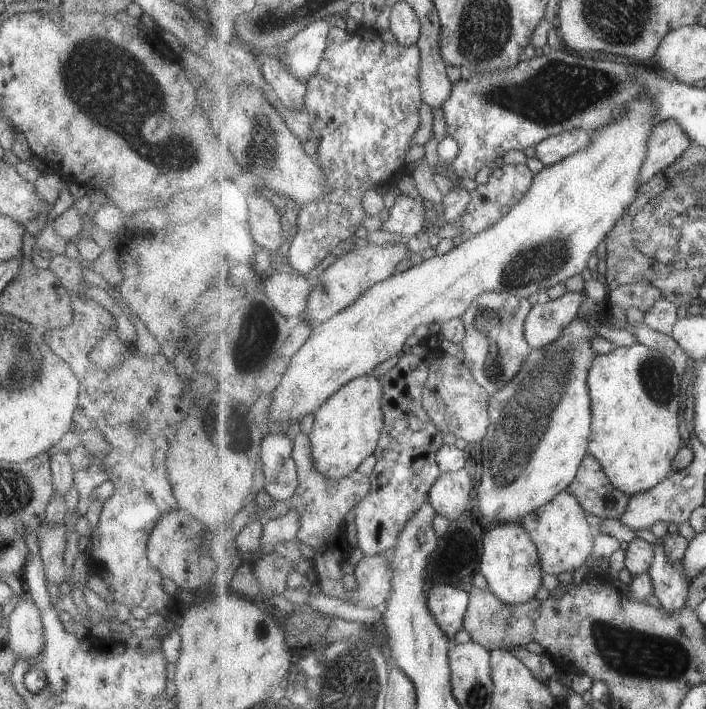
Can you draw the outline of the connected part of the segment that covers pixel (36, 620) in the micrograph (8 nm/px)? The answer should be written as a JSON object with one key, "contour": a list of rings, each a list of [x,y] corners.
{"contour":[[[28,595],[14,598],[5,610],[5,619],[8,628],[7,646],[11,649],[15,662],[17,658],[35,658],[43,648],[43,624],[41,624],[40,612]]]}

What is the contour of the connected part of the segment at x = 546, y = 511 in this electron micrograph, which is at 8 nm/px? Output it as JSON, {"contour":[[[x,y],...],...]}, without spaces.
{"contour":[[[568,490],[561,491],[551,502],[531,512],[523,523],[525,530],[539,548],[541,568],[545,574],[557,575],[577,570],[593,554],[596,535],[591,533],[592,528],[587,522],[587,511]]]}

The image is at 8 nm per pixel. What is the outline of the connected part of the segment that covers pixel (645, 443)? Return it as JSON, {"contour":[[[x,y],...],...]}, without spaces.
{"contour":[[[641,343],[599,355],[589,368],[593,434],[588,453],[601,462],[613,486],[630,497],[655,488],[673,472],[673,460],[684,444],[679,430],[679,378],[667,354]]]}

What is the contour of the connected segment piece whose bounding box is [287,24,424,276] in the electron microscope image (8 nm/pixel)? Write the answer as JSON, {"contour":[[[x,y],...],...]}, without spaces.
{"contour":[[[332,24],[323,60],[307,82],[305,108],[301,114],[289,114],[289,128],[299,134],[301,140],[318,140],[316,158],[321,164],[321,170],[325,170],[325,182],[329,184],[329,194],[321,194],[317,202],[302,205],[298,212],[299,220],[295,224],[298,230],[288,250],[289,264],[298,274],[307,276],[313,270],[319,272],[323,258],[327,258],[339,242],[346,243],[353,238],[355,230],[363,226],[365,194],[369,194],[369,190],[381,192],[412,168],[409,148],[414,145],[413,134],[421,124],[419,110],[424,102],[420,81],[423,57],[418,44],[403,46],[399,42],[383,42],[379,38],[380,31],[375,27],[365,30],[365,34],[353,34]]]}

